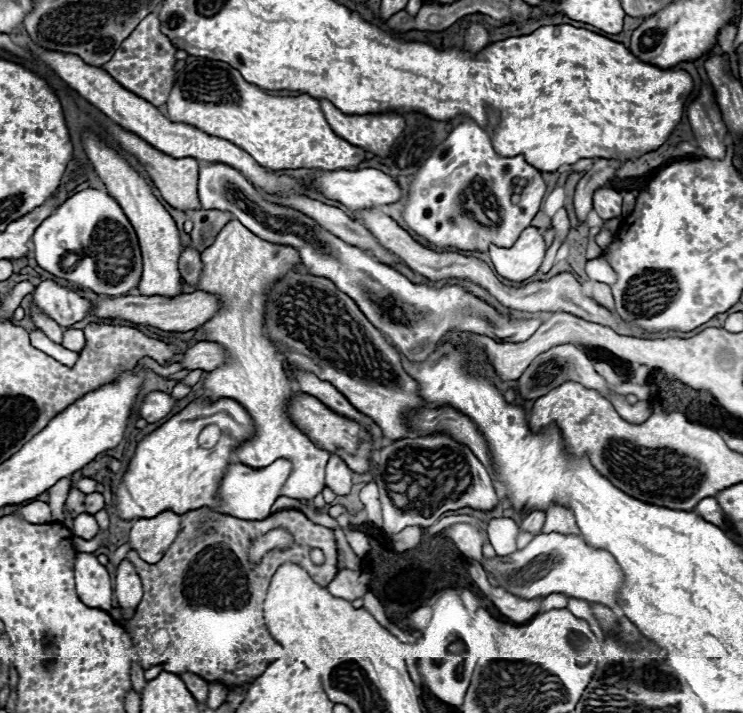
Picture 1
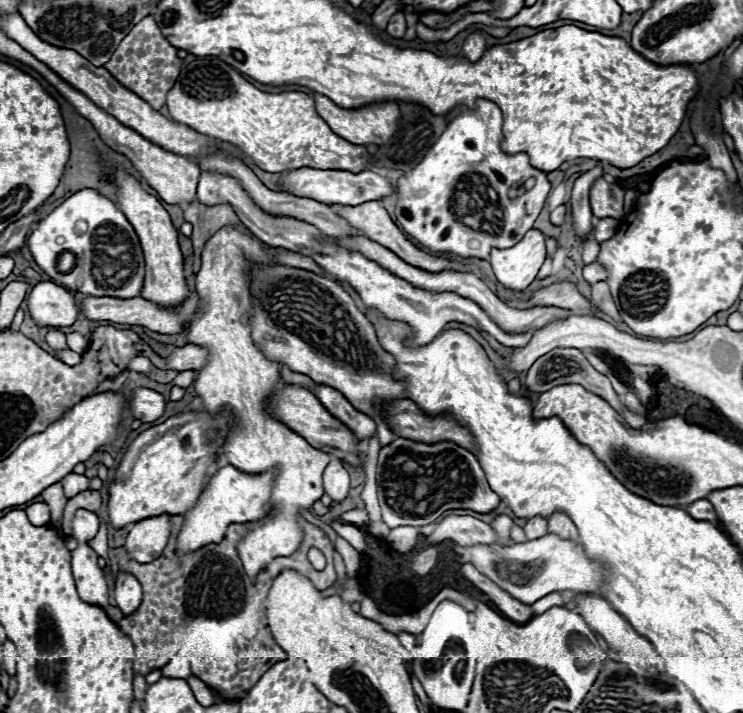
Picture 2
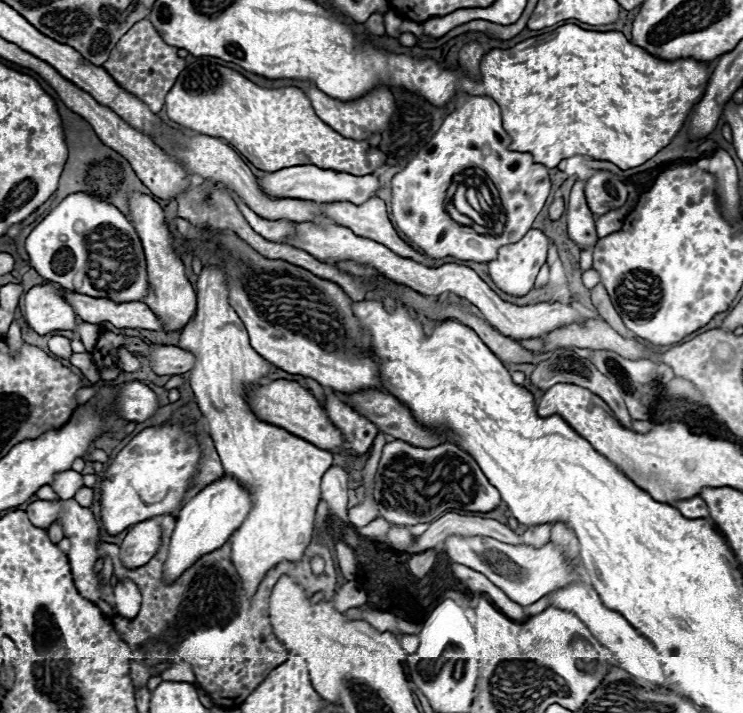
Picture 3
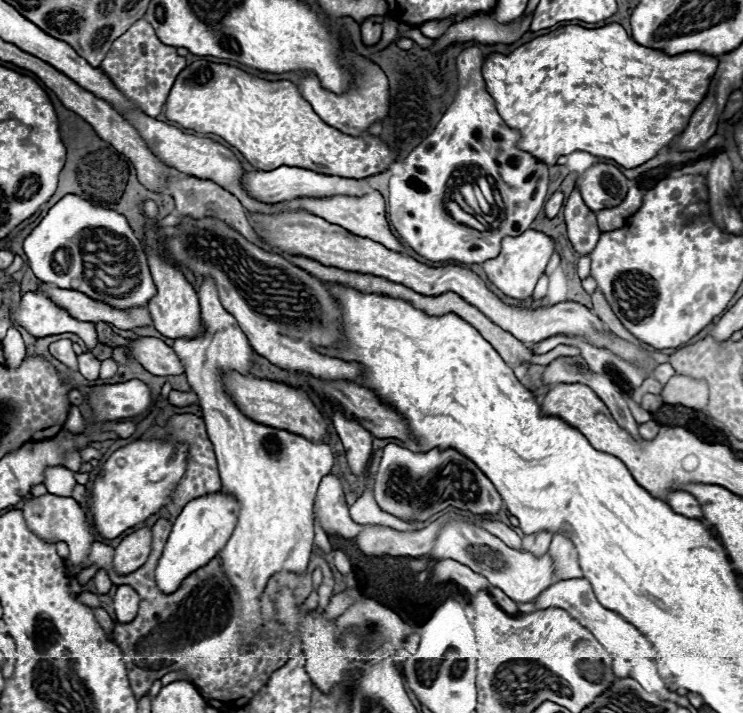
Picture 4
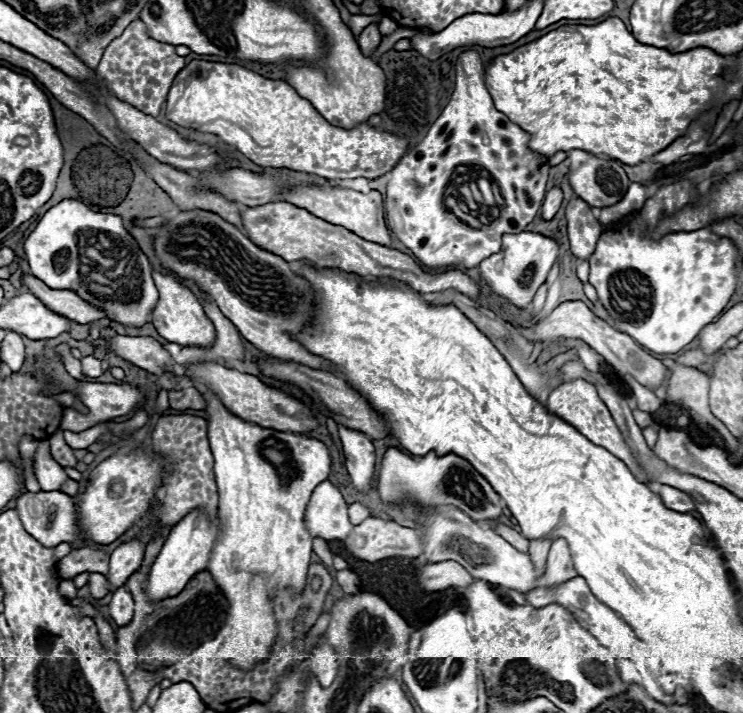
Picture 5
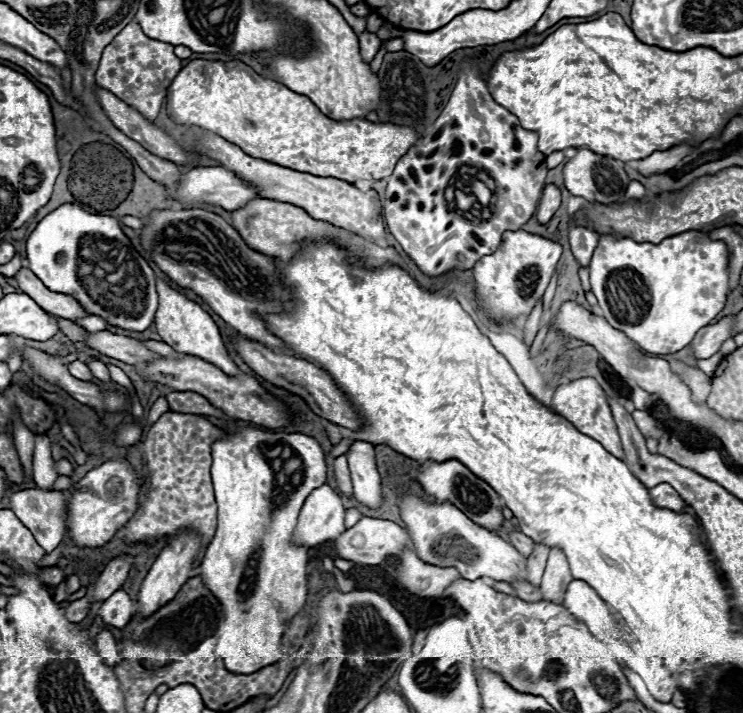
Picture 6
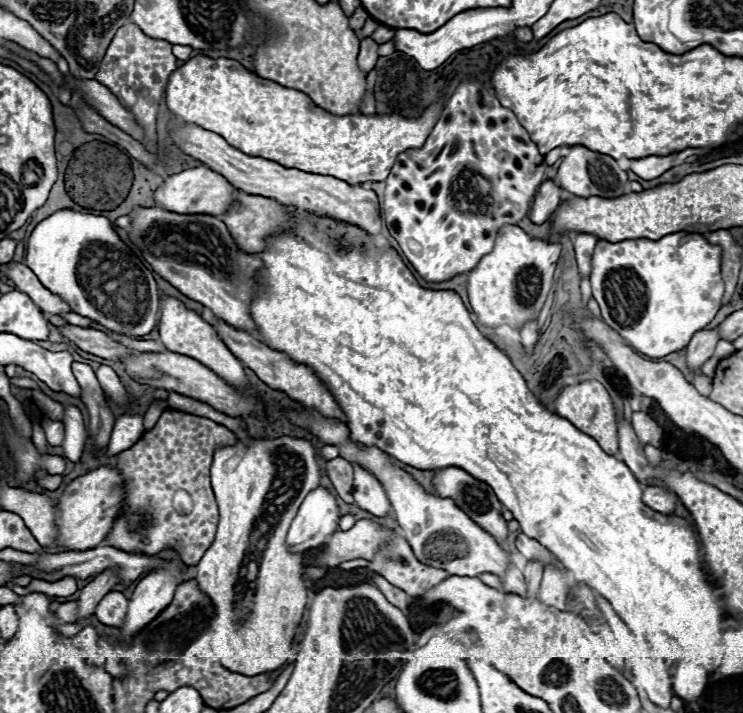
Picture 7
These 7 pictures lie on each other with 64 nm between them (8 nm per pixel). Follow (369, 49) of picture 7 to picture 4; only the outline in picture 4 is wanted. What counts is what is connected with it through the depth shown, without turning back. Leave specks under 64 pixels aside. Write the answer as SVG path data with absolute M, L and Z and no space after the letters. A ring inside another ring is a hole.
M366 20L362 24L362 44L364 46L374 46L382 36L382 26L378 22L372 22L372 20Z

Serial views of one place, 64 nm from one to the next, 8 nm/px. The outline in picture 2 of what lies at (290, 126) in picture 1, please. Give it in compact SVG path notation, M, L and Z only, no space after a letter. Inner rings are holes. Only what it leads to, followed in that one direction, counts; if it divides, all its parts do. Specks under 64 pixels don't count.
M196 58L186 68L182 68L178 82L168 92L166 106L174 122L184 124L210 138L220 138L224 142L234 144L260 170L266 170L266 172L284 172L296 166L320 166L320 170L328 170L328 166L332 166L332 170L352 170L356 174L360 170L366 170L374 162L374 156L366 150L366 146L352 144L330 130L330 126L316 114L314 100L308 94L304 92L280 92L280 94L262 92L254 84L250 84L246 78L242 78L226 62L216 60L216 58L214 60Z

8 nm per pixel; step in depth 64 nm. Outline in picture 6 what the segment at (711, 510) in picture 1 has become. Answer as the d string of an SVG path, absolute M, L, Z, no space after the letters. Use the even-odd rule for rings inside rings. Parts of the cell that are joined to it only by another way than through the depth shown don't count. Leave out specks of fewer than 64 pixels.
M658 484L658 486L650 488L648 492L650 492L650 498L652 498L652 504L658 506L658 508L680 512L686 506L684 500L676 494L676 490L672 490L672 486L668 486L668 484Z

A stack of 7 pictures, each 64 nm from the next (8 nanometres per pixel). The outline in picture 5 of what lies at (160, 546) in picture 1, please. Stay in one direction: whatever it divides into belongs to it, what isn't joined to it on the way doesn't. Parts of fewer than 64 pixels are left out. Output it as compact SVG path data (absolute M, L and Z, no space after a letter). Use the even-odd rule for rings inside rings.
M140 538L118 546L110 556L110 566L106 574L108 592L114 592L120 586L124 586L124 582L140 568L142 558L144 558L144 544Z

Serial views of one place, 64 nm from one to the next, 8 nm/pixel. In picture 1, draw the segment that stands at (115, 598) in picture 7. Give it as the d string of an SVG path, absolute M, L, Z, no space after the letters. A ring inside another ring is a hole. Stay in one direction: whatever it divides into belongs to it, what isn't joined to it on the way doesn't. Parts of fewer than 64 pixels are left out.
M126 560L120 562L118 570L116 570L116 598L118 598L118 604L124 608L124 610L132 610L140 604L142 600L142 584L140 584L140 578L134 570L134 566Z

